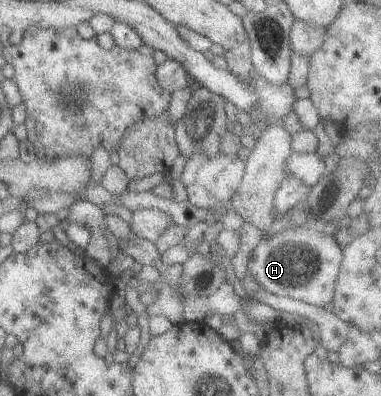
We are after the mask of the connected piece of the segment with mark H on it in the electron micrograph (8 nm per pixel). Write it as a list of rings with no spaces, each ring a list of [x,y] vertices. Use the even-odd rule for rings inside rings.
[[[306,224],[287,227],[275,235],[262,237],[249,253],[245,272],[260,289],[269,294],[287,297],[315,307],[325,307],[333,295],[333,281],[341,261],[341,249],[333,236],[323,235],[320,227]]]

